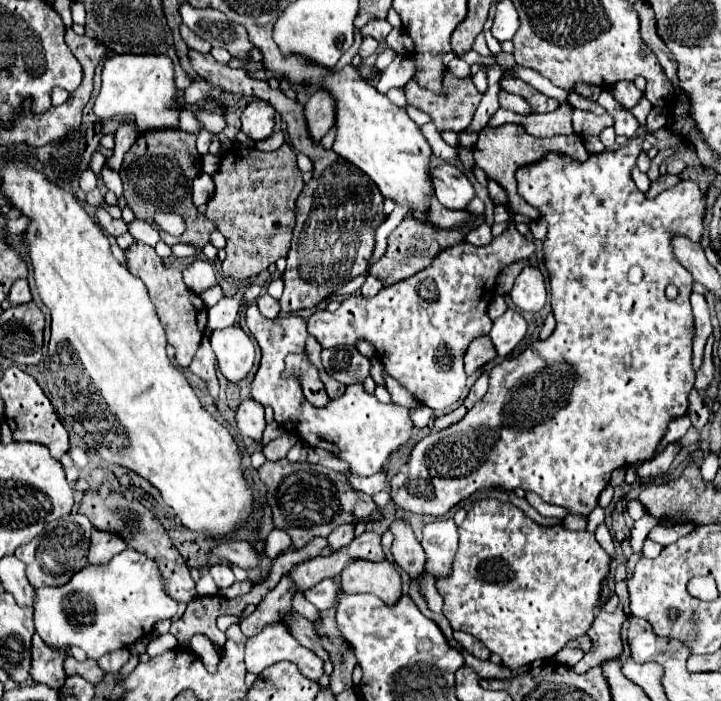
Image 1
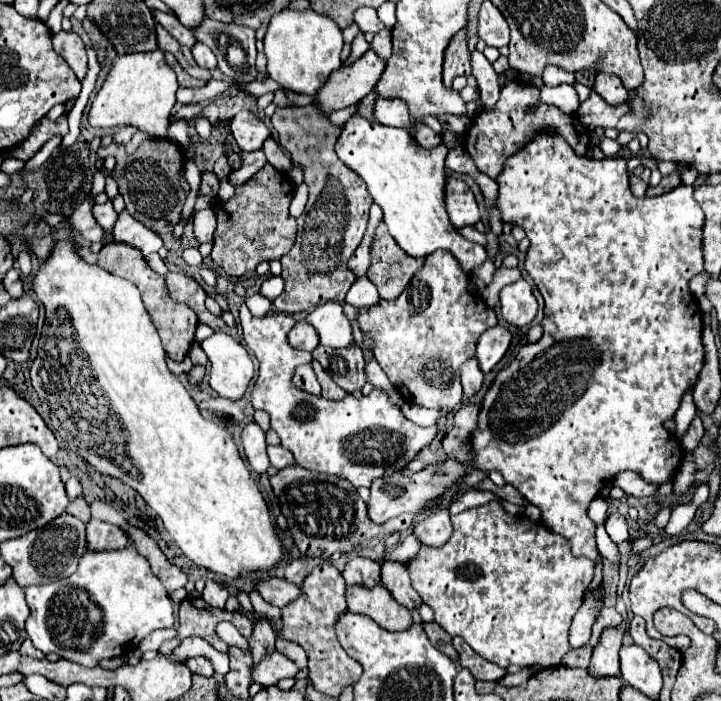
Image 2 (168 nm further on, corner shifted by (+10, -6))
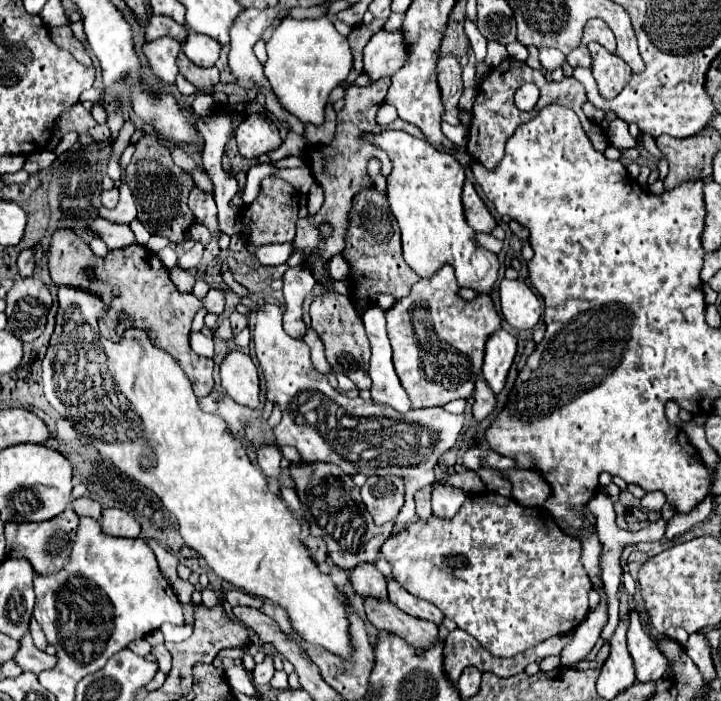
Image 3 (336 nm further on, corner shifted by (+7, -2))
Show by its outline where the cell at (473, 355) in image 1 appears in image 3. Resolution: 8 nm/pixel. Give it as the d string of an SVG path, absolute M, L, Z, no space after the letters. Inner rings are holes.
M476 377L476 387L474 387L474 405L472 405L472 411L474 411L474 417L478 421L482 421L486 415L492 413L496 405L496 399L494 399L494 393L492 389L488 387L488 383L484 381L484 377Z

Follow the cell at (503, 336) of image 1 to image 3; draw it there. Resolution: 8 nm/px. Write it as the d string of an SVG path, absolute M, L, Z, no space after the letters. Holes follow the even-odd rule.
M504 329L492 333L486 341L486 355L482 365L482 377L492 387L494 393L500 393L508 375L508 369L516 355L516 337Z

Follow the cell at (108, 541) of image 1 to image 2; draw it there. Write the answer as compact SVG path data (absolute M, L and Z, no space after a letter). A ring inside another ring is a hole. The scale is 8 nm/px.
M91 519L87 523L87 547L93 551L109 551L109 549L123 549L127 547L129 539L127 533L107 521Z

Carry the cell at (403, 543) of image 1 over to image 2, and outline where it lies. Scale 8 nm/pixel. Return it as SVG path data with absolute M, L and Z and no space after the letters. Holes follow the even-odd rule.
M383 563L381 567L381 583L389 589L393 599L407 609L419 609L423 605L417 591L411 587L409 573L405 573L403 563Z

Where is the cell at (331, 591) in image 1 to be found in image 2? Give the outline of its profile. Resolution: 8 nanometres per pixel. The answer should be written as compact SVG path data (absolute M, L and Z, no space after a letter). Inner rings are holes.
M275 577L273 579L257 579L255 585L257 585L257 591L261 593L261 597L275 607L289 605L301 593L301 589L297 585L293 585L285 579L275 579Z

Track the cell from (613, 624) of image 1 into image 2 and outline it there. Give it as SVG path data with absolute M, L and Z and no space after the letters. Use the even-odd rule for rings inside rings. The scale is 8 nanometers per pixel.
M617 598L615 608L623 617L623 621L619 627L605 629L599 639L599 645L593 649L593 659L589 665L589 673L593 677L619 677L621 673L619 647L627 629L627 609L622 598Z

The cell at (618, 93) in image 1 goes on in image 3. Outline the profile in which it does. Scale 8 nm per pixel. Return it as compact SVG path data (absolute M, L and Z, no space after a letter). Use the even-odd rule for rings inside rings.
M590 43L588 45L590 53L592 53L592 75L598 83L598 91L602 97L606 99L614 99L630 81L632 71L628 65L624 65L624 61L612 53L608 53L602 45L598 43Z

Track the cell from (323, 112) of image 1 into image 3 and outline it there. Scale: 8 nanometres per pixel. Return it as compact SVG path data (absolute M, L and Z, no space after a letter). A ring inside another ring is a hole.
M378 31L364 47L362 73L370 77L370 83L392 75L400 63L404 63L404 41L400 37L400 31Z

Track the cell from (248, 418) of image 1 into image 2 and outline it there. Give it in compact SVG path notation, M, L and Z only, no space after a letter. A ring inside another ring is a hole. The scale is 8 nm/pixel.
M249 423L243 429L243 447L245 447L245 455L247 461L251 465L251 471L263 475L267 473L267 469L271 467L269 457L267 457L267 443L265 443L265 433L261 431L261 427L257 423Z

